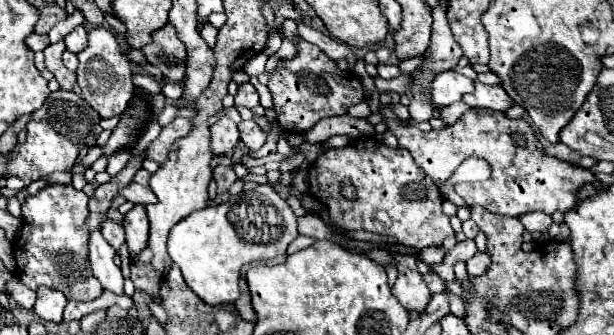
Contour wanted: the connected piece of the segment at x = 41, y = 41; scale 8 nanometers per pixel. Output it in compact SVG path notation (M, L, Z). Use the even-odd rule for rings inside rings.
M31 33L27 39L25 39L25 43L31 47L31 51L43 51L47 45L49 45L49 39L47 39L47 35L39 35L39 33Z

